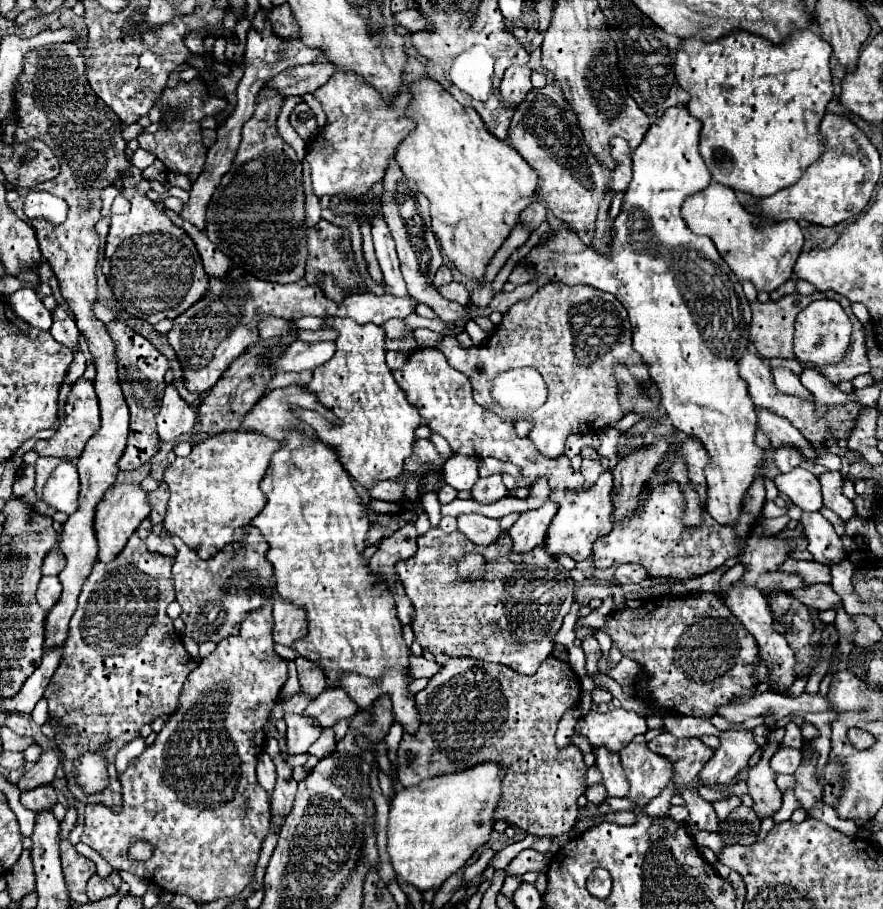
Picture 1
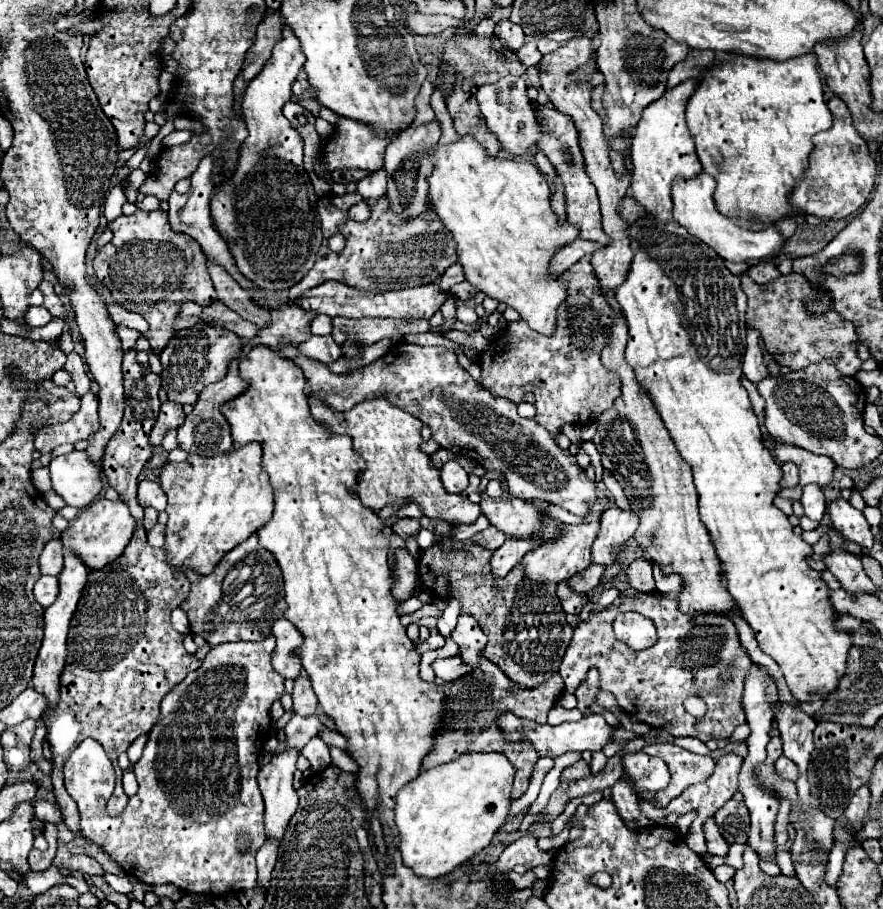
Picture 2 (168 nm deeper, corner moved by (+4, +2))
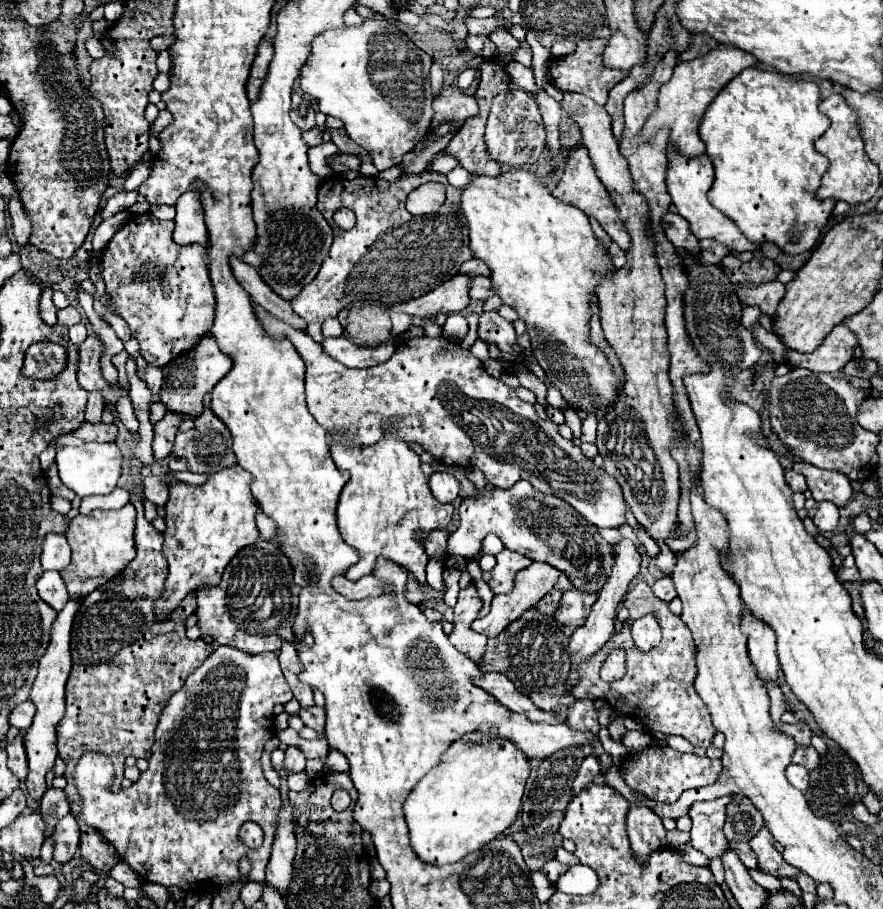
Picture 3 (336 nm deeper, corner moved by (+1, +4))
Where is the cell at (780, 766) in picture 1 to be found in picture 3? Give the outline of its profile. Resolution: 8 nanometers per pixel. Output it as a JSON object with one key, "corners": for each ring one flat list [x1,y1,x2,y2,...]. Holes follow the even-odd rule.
{"corners":[[789,763,787,769,785,769,785,777,789,779,789,783,801,791,807,789,809,785,809,771,803,767,803,765,795,765,795,763]]}

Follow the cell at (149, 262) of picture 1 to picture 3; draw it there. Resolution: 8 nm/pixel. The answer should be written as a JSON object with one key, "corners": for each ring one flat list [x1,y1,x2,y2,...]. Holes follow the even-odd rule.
{"corners":[[151,213,133,215,117,233,111,237,103,249,103,279,107,293,113,299,115,313,121,315,131,335,139,341,141,357,155,367,167,365,179,353,191,349,203,335,211,331,215,317,215,293,209,279,207,267,207,249,201,245,177,245,173,241,175,221,161,221]]}

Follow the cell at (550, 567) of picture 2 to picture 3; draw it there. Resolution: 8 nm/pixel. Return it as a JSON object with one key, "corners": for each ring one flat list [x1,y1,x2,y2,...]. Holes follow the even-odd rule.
{"corners":[[533,563,529,565,529,569,521,569,515,577,515,585,513,585,513,591,511,593,501,593,501,595,495,595,493,597,493,603,491,603,491,609,485,617,481,619,475,619,473,621,473,629,481,635,487,635,487,637,497,637,511,621,515,621,517,617,523,615,523,611,527,611,529,607,533,607,539,599,543,599,549,591,553,589,559,589,559,591,567,591,567,589,573,589,571,581,567,579,565,573,559,573,559,569,551,567,551,565,543,565,543,563]]}

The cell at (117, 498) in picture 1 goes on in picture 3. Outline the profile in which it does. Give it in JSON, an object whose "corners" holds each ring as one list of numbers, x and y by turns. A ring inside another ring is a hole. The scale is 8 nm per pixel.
{"corners":[[131,503,115,511,95,509,89,515,77,515,75,519,71,519,65,537,71,545,73,555,69,567,61,571,61,577,71,597,75,595,85,597,87,593,101,587,109,579,117,577,125,569,125,565,135,557,133,529,135,529,135,507]]}

